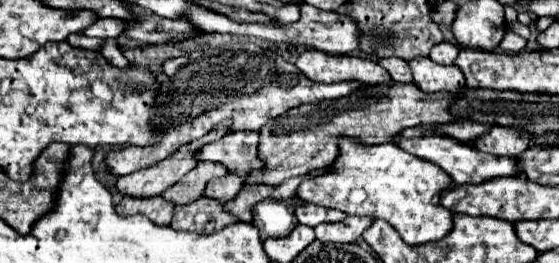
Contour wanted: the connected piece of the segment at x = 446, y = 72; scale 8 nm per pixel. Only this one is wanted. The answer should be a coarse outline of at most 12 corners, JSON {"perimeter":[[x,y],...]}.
{"perimeter":[[430,58],[408,62],[414,84],[422,92],[464,88],[456,66]]}

